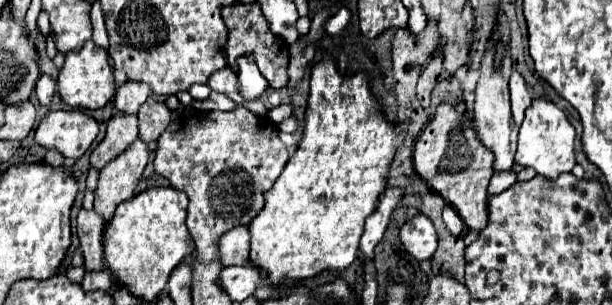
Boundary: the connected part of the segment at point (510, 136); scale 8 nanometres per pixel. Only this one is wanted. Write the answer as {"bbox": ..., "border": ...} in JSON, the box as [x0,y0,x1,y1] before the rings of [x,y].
{"bbox":[474,42,518,170],"border":[[[494,42],[488,44],[486,54],[482,58],[482,74],[476,86],[476,104],[474,104],[474,120],[480,140],[494,152],[494,170],[510,170],[514,164],[514,152],[516,152],[516,136],[518,128],[514,126],[512,114],[510,114],[510,92],[508,92],[508,78],[510,78],[510,54],[504,56],[502,68],[494,70]]]}

